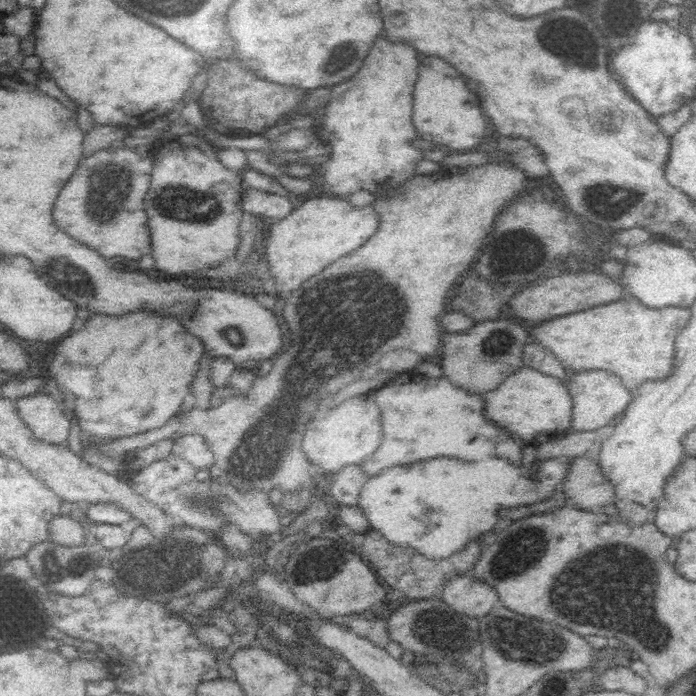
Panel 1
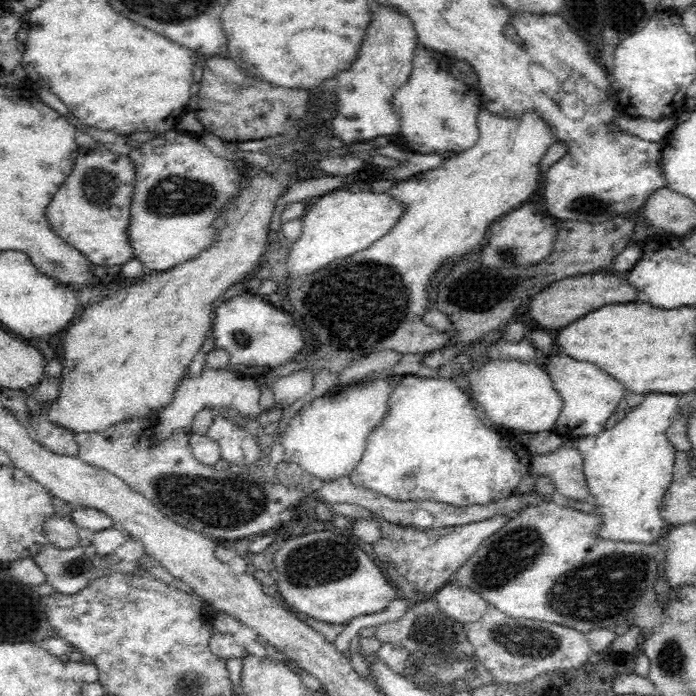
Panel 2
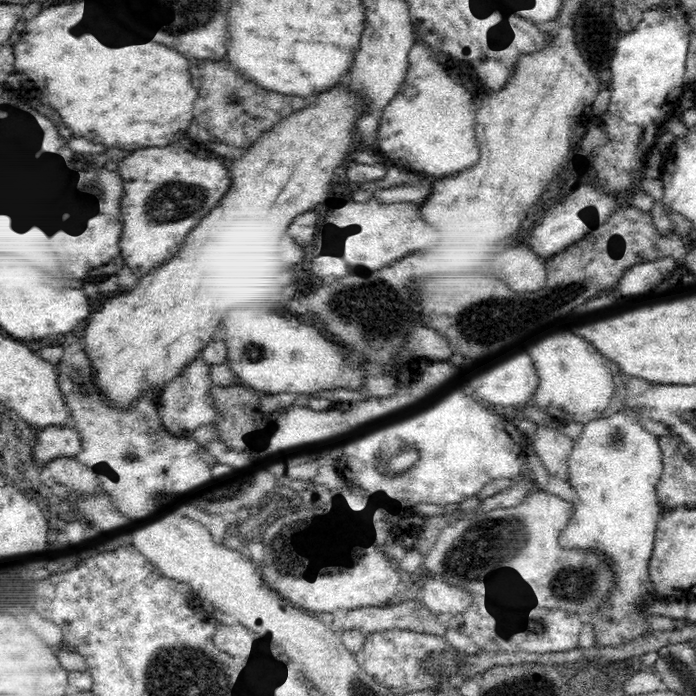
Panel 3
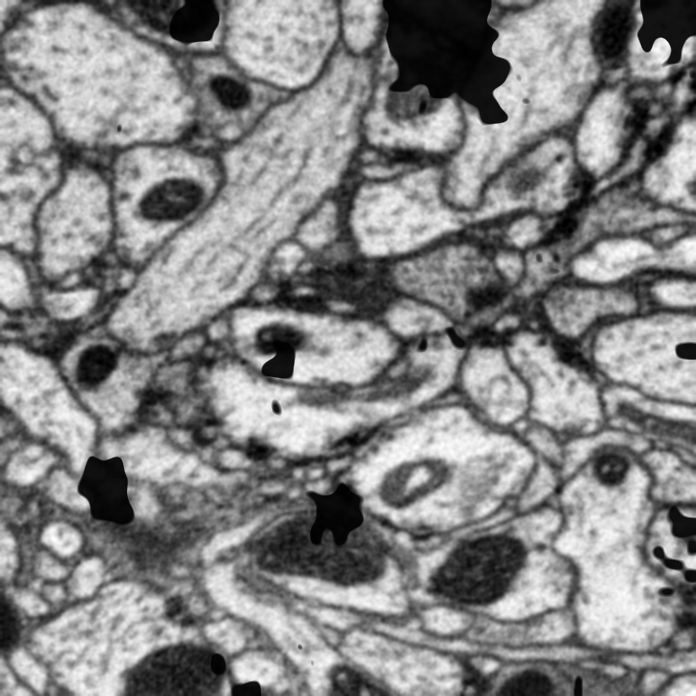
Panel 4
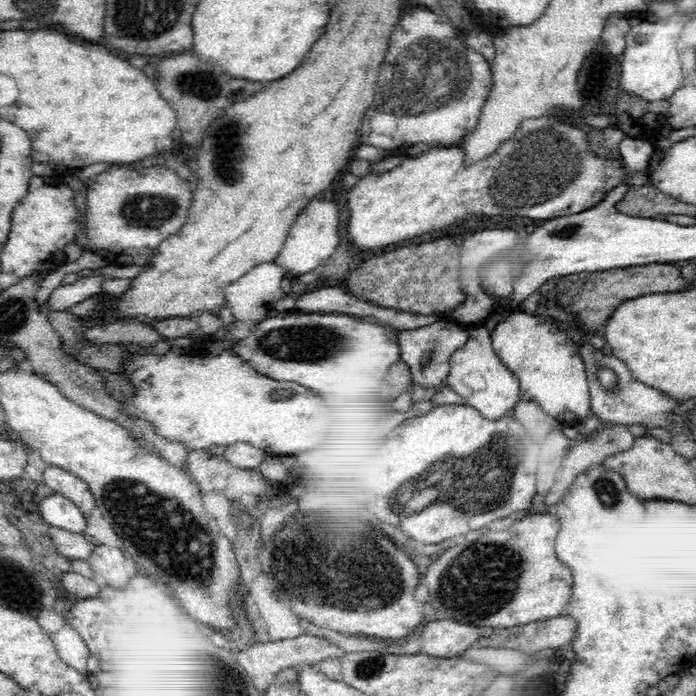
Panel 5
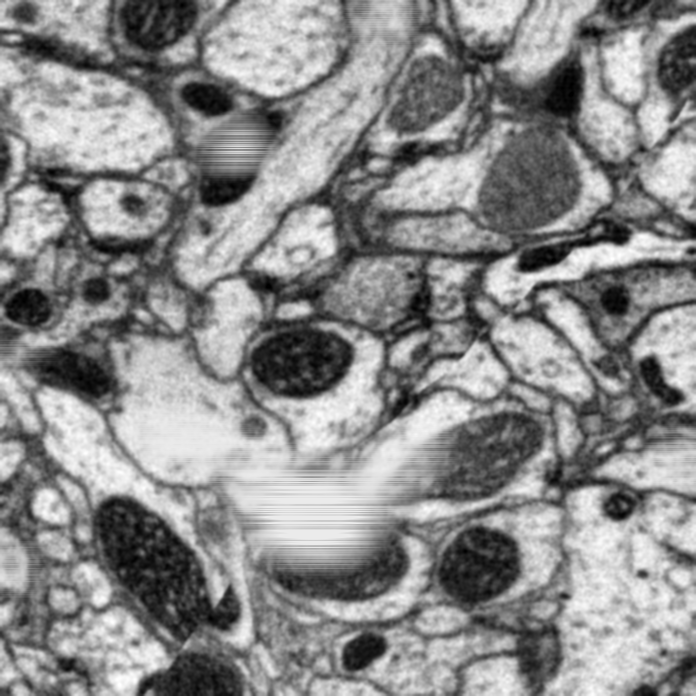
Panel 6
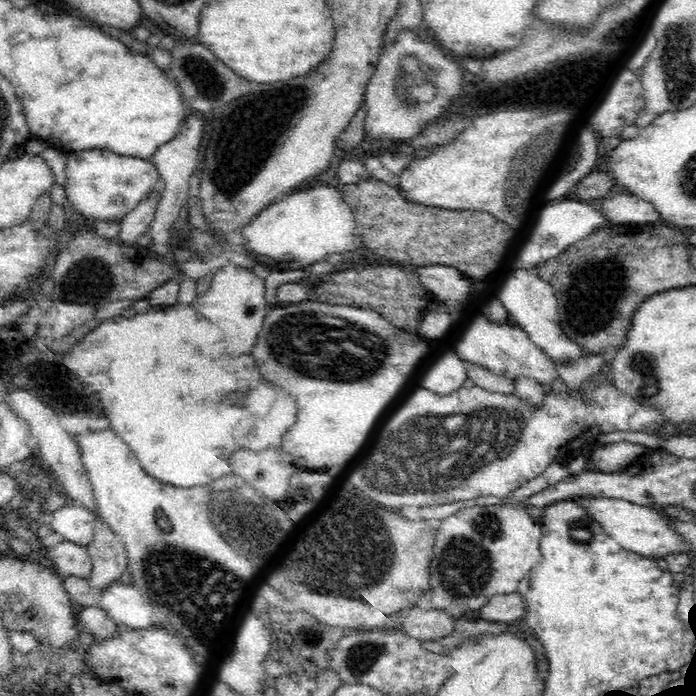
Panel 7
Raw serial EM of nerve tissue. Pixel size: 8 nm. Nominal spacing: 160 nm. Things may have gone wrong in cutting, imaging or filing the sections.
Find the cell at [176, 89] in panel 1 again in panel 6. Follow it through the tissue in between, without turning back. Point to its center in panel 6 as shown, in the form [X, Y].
[79, 121]

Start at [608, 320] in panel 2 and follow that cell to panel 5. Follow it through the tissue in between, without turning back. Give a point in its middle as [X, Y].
[672, 340]

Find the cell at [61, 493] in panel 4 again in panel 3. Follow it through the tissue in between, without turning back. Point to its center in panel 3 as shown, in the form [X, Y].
[69, 472]

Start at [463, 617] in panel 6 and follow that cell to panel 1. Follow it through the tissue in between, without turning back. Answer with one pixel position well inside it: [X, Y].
[467, 595]

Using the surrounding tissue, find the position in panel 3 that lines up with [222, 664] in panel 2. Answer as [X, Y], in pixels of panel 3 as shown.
[219, 656]

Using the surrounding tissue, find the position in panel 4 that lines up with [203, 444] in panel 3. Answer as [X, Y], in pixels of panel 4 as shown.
[200, 428]

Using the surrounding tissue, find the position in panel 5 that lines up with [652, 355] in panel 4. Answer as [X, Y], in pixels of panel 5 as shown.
[662, 333]

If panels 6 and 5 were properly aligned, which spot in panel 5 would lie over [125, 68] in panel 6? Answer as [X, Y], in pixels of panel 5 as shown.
[123, 56]

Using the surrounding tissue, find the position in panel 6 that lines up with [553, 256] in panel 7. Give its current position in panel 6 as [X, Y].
[585, 271]

